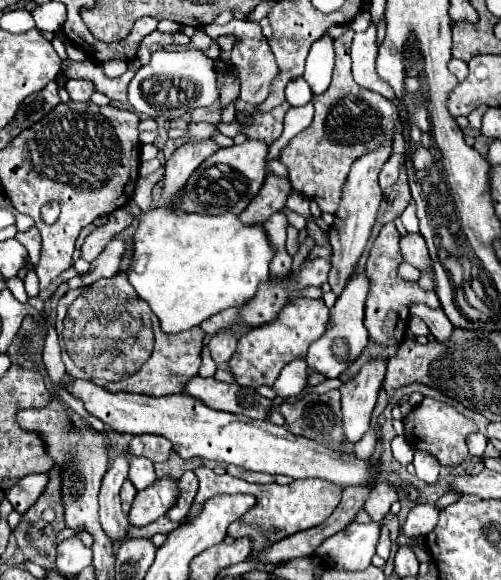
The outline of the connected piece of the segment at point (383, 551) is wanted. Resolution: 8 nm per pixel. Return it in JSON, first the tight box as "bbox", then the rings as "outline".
{"bbox":[377,526,391,558],"outline":[[[381,526],[381,538],[379,538],[379,544],[377,544],[377,554],[381,558],[389,558],[389,548],[391,548],[391,542],[389,542],[389,530],[385,526]]]}

